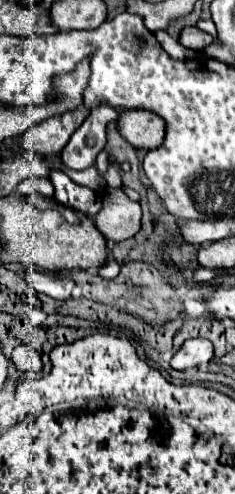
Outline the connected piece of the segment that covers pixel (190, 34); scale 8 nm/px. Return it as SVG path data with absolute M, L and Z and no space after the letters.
M186 26L180 34L180 44L190 50L204 50L206 46L212 44L213 40L214 38L208 32L200 30L198 26Z

